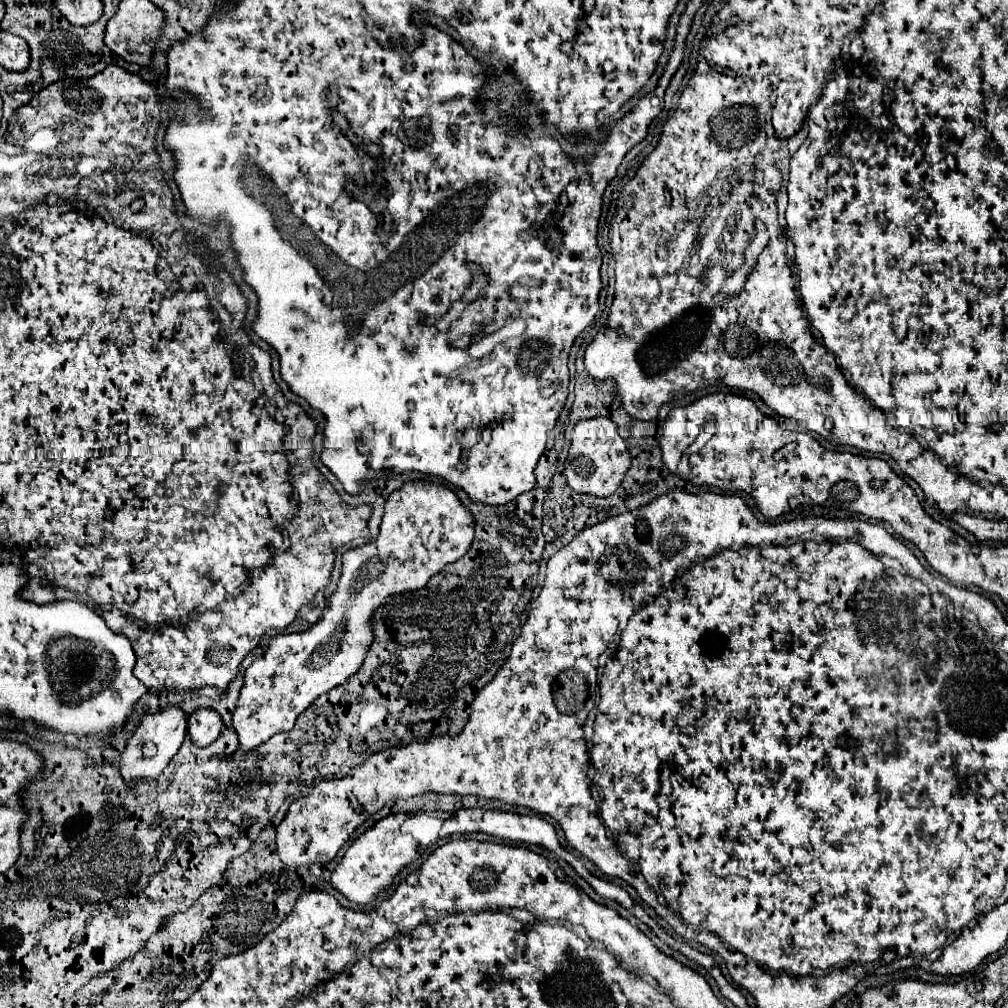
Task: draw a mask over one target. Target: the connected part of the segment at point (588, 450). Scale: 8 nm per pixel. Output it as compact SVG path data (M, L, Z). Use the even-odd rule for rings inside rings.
M594 417L576 423L572 431L572 445L568 451L568 459L564 463L564 473L568 485L578 493L590 493L596 497L612 495L626 475L630 467L630 453L626 449L624 439L618 435L618 427L612 419Z

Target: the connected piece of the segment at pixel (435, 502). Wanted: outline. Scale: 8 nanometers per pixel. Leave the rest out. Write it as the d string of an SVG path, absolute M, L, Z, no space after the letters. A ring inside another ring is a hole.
M404 483L386 505L376 543L356 547L342 555L342 577L330 595L322 617L304 633L276 635L266 651L246 669L232 725L242 751L252 751L272 735L292 729L296 717L322 693L342 685L354 675L372 645L372 615L388 597L422 589L428 579L448 563L458 561L472 543L474 519L458 497L436 483Z

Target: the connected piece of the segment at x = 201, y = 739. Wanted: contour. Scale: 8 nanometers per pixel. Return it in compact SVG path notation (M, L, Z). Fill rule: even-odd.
M202 707L188 717L188 735L200 747L210 745L220 735L222 727L224 727L224 723L222 723L220 715L210 707Z

